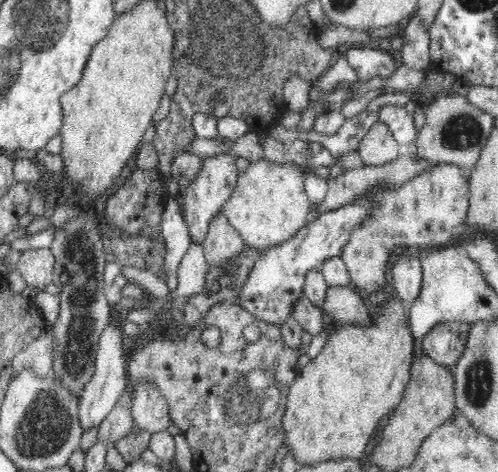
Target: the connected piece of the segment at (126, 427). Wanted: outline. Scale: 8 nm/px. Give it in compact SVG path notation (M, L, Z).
M128 388L116 402L111 414L100 424L97 440L103 440L107 444L115 445L121 437L124 437L134 426L132 406L133 393Z

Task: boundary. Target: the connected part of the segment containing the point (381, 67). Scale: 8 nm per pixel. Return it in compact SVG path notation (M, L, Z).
M376 45L346 47L346 53L348 64L363 80L374 76L390 78L396 72L396 60L392 58L392 54Z

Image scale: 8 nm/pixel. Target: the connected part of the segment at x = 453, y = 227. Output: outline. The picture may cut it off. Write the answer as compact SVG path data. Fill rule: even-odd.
M438 161L430 165L428 170L414 176L406 184L396 187L395 191L387 192L380 198L380 202L374 208L372 220L364 226L358 226L352 230L351 238L341 252L342 260L347 266L352 286L358 286L366 294L376 294L380 288L390 286L387 280L388 260L396 248L407 248L409 251L418 251L419 248L440 248L454 241L454 236L460 230L460 224L464 221L469 207L469 181L460 175L460 166Z

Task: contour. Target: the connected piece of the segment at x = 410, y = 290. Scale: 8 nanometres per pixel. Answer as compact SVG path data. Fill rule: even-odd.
M414 253L412 256L402 254L394 268L390 270L390 274L392 274L390 282L394 282L397 295L403 297L410 305L420 292L422 271L419 257L414 258Z

